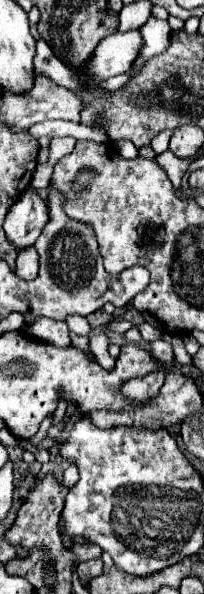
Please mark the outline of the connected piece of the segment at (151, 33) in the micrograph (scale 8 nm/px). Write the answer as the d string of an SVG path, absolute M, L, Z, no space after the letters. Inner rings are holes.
M149 16L149 20L139 28L139 34L141 34L141 40L143 40L143 46L139 50L139 56L135 58L131 70L129 70L129 76L135 78L143 64L151 58L151 56L157 56L161 52L167 50L167 44L169 44L169 36L171 36L171 28L169 28L169 22L165 20L159 20L155 16Z

